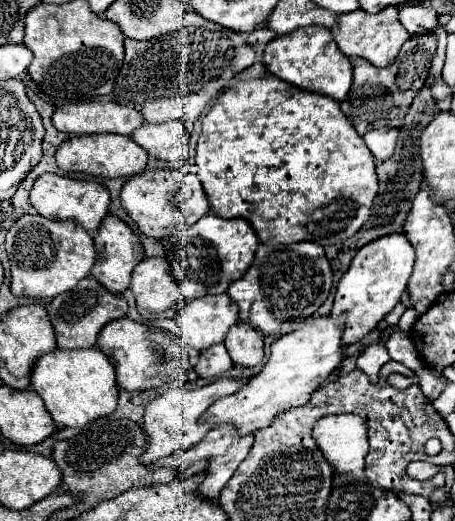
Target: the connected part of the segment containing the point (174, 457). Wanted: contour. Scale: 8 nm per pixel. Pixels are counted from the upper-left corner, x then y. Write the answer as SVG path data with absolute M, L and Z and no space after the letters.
M223 423L221 427L215 427L213 431L209 431L195 447L185 449L185 451L175 451L175 453L171 453L169 457L159 459L153 467L175 467L175 469L185 471L185 469L191 467L195 461L209 459L207 479L199 485L197 493L199 493L199 495L205 495L205 499L215 501L215 499L219 497L219 491L227 485L227 481L231 479L231 475L237 471L239 463L249 455L251 447L253 447L253 439L255 439L255 435L245 435L245 437L241 437L241 435L237 435L237 429L235 429L235 427L225 427L225 423Z

